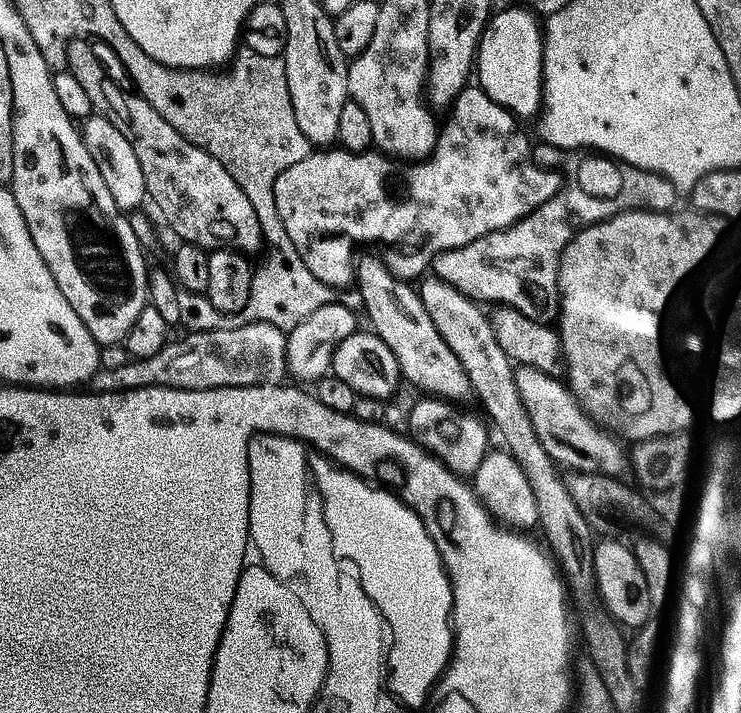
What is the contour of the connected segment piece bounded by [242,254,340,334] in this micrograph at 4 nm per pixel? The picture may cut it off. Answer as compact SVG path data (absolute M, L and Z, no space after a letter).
M272 254L268 262L253 275L250 301L242 313L247 323L262 323L274 326L285 334L296 329L312 312L328 304L335 304L340 296L335 289L318 281L295 257L287 260L282 254Z

